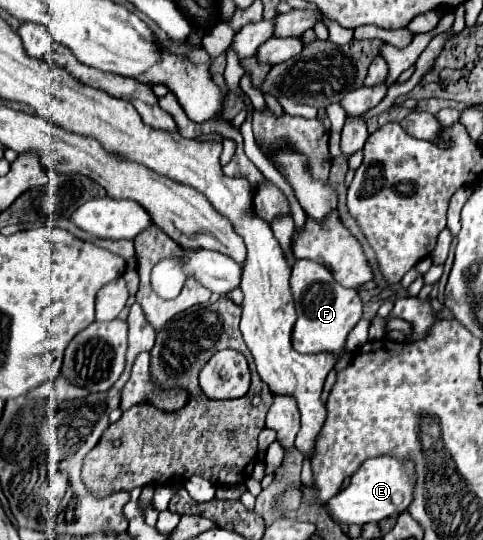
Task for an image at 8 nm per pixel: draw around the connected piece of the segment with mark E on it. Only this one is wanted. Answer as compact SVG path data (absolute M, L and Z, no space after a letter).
M390 456L368 458L360 464L356 474L352 474L350 484L342 488L334 498L324 504L324 510L342 524L366 524L366 522L380 522L386 516L400 514L412 500L414 488L414 466L408 466Z

